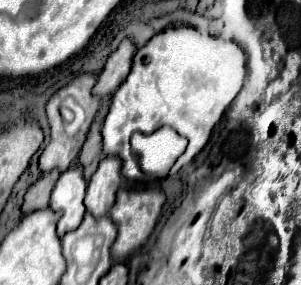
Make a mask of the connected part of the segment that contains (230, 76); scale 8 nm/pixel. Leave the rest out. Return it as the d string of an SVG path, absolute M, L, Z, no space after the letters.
M192 26L166 28L136 52L128 78L112 96L112 104L102 126L104 154L122 158L124 178L144 180L146 174L140 170L138 158L132 152L130 136L134 132L150 134L168 124L190 142L186 152L170 170L170 174L176 174L206 146L212 128L240 92L244 76L246 58L238 44L210 36L208 32L200 32Z

